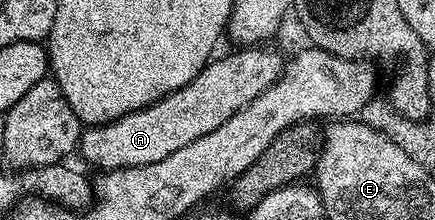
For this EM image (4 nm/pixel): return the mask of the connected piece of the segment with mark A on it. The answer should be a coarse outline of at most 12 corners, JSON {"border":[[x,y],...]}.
{"border":[[257,45],[185,88],[80,133],[100,171],[157,164],[279,80]]}

